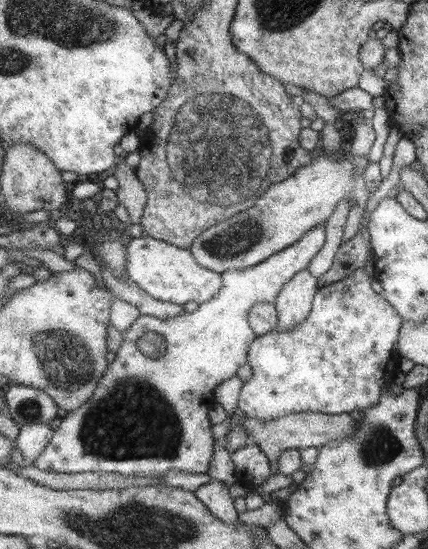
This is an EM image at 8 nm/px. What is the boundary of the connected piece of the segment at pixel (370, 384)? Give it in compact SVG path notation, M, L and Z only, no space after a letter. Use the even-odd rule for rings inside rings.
M358 268L356 272L352 272L352 276L344 278L338 282L334 282L329 286L318 289L314 300L311 302L311 312L304 321L299 325L293 326L291 329L283 331L271 331L256 337L254 342L250 344L247 350L246 365L251 369L251 377L248 383L244 383L240 391L237 407L243 412L247 418L258 418L260 422L274 420L292 413L322 413L322 414L342 414L358 412L367 409L369 406L375 406L380 398L380 388L384 386L384 382L388 382L394 372L398 372L398 360L394 356L394 344L397 344L399 336L399 328L403 320L396 314L392 306L388 306L388 302L383 298L382 294L376 293L372 288L372 280L368 277L368 272L364 268Z

